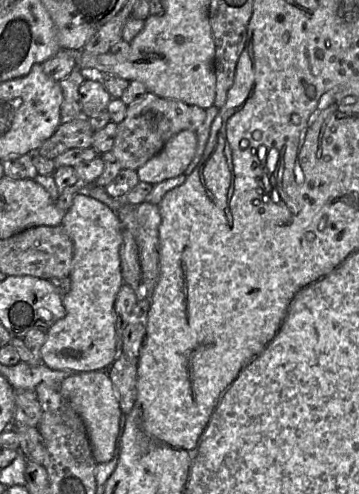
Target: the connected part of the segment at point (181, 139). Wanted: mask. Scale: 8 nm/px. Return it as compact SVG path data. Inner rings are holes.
M180 131L165 143L160 152L136 170L139 180L155 185L184 174L196 148L196 132Z

